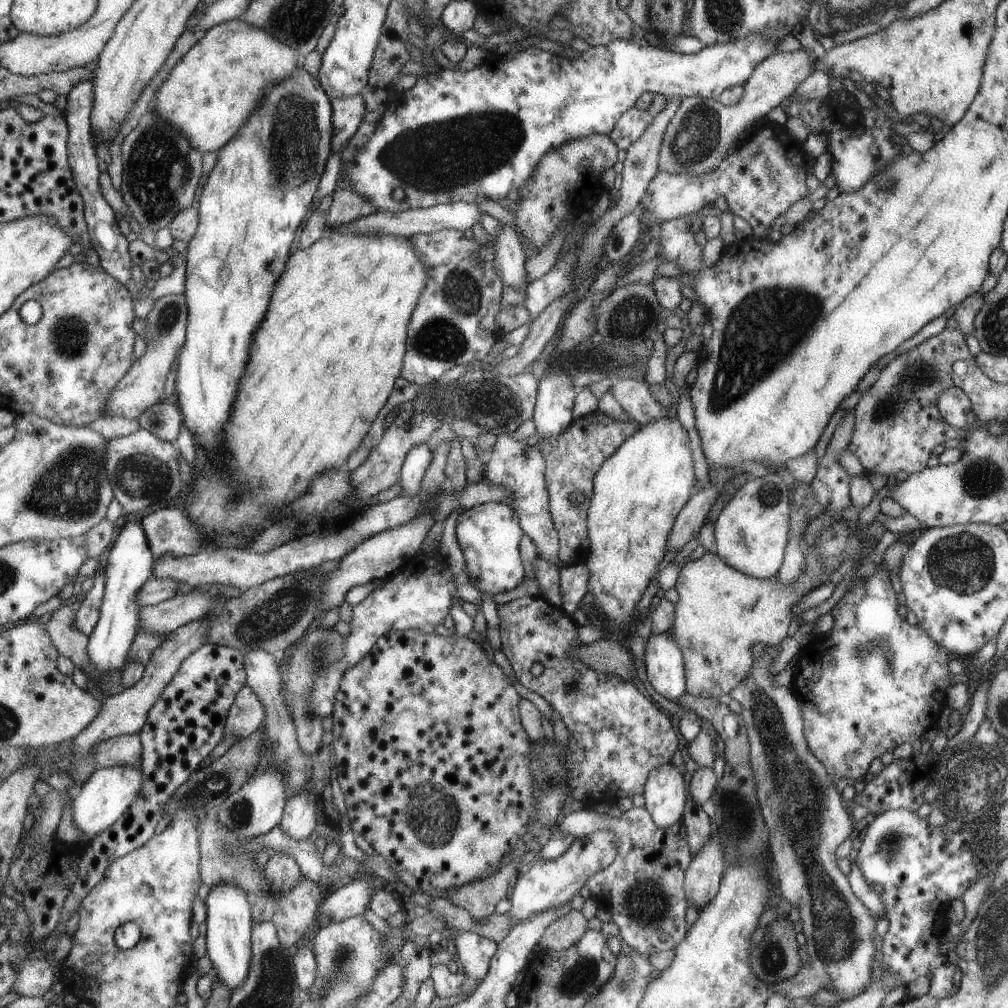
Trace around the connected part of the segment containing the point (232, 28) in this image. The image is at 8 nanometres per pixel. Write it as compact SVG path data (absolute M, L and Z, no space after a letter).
M231 19L208 28L203 36L171 67L165 80L155 91L153 108L173 127L191 140L191 146L199 153L217 151L225 142L238 131L245 122L247 114L255 108L257 98L261 94L285 79L288 74L300 63L295 51L281 44L275 37L269 36L264 30Z

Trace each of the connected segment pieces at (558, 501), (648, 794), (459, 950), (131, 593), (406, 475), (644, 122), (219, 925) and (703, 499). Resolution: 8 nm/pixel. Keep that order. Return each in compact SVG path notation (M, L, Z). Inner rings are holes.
M600 411L578 418L556 437L542 442L542 456L545 458L545 481L549 492L550 515L558 533L559 558L562 564L583 563L588 555L586 512L589 510L590 496L593 494L593 476L598 468L609 459L619 446L638 428L640 423L610 419ZM579 492L583 495L581 504L571 504L569 494Z
M663 763L649 772L642 796L656 827L671 826L682 818L687 790L686 774L672 763Z
M471 931L455 932L450 941L454 960L460 962L464 973L481 980L488 971L488 964L497 943Z
M124 520L117 536L110 546L106 565L106 591L101 605L101 618L90 636L89 656L93 665L105 673L106 671L123 671L129 662L130 650L136 639L138 629L138 592L153 571L154 555L146 540L146 532L141 521Z
M425 441L408 448L400 468L402 486L400 495L410 497L420 490L419 481L433 458L431 453L432 450L427 447Z
M654 95L651 104L645 110L639 110L633 106L628 108L618 118L618 122L609 131L609 138L616 144L617 148L626 148L641 136L644 128L652 121L654 116L665 106L666 98Z
M221 881L211 886L203 900L206 910L204 918L206 928L206 954L211 962L211 972L217 976L230 994L236 989L249 972L251 956L250 932L252 928L249 902L245 899L245 891L233 881Z
M711 487L700 488L695 496L691 496L681 512L675 517L673 526L667 535L667 550L679 551L689 539L697 536L703 519L718 495L717 490Z

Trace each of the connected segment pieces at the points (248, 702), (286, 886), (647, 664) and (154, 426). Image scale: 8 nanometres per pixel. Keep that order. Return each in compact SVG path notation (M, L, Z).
M246 684L235 695L228 708L223 736L235 736L237 740L249 736L264 720L264 706Z
M283 853L272 854L264 866L265 880L273 893L284 895L298 883L300 876L295 860Z
M649 633L645 640L643 667L646 680L663 698L676 702L685 693L682 652L670 633Z
M172 400L157 402L146 408L137 418L141 429L154 433L161 440L174 443L182 414Z

